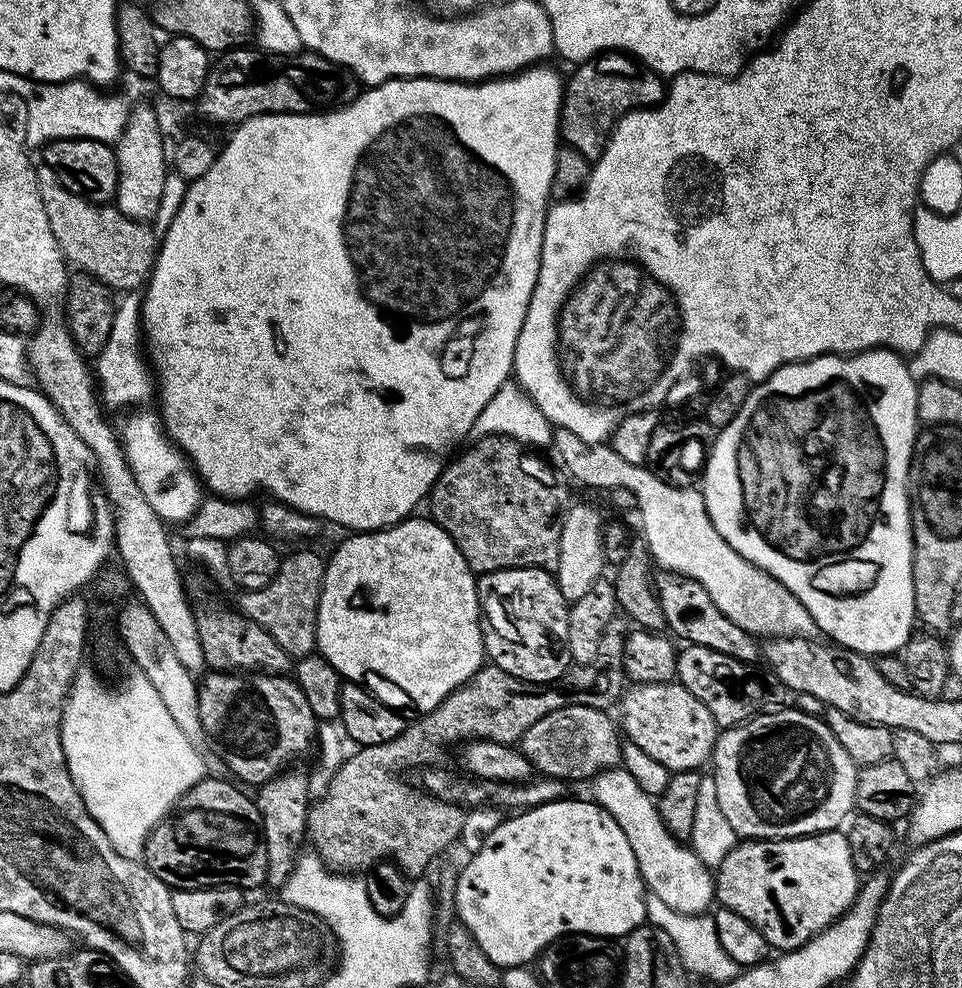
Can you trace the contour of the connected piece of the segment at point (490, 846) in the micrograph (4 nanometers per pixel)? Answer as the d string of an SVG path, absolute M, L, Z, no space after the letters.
M565 798L537 808L527 808L525 812L509 815L507 818L501 819L499 826L484 839L479 850L471 853L467 859L468 865L462 870L459 869L456 877L455 915L458 917L459 923L464 924L466 930L470 930L470 934L474 934L474 942L478 942L478 946L482 946L482 950L486 950L486 958L490 958L490 962L501 969L518 968L535 961L548 945L556 943L561 936L583 934L624 938L645 923L646 887L640 876L634 852L614 818L591 799L571 800L571 798Z

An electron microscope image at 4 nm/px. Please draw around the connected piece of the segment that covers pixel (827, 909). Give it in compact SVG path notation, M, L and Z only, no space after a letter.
M843 831L817 832L814 836L795 836L789 840L744 838L736 843L734 850L730 850L730 854L722 858L719 868L715 869L715 899L719 907L742 914L742 918L746 918L746 922L750 922L750 926L757 928L762 938L766 938L769 949L781 953L794 952L820 932L825 932L855 904L862 887L859 878L855 855Z

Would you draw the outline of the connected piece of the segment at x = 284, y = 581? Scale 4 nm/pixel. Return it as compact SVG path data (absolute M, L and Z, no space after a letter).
M292 552L285 560L283 557L279 561L276 575L266 586L245 591L238 604L239 611L243 612L246 618L258 622L258 626L262 626L262 630L266 630L266 634L270 634L270 638L274 638L274 642L278 642L278 646L282 646L282 650L286 650L289 657L311 656L316 648L316 619L325 563L325 557L320 557L316 552Z

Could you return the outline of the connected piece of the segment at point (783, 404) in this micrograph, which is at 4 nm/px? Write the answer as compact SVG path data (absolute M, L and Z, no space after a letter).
M870 348L867 352L845 356L816 356L812 360L783 364L749 391L746 402L742 402L742 410L734 414L725 428L715 433L712 453L704 464L702 491L706 514L710 514L710 522L714 522L718 534L722 534L722 538L726 538L746 562L778 578L778 582L782 582L782 586L786 586L806 610L810 610L810 618L814 618L817 629L825 632L831 643L869 658L899 653L914 634L912 624L917 623L912 581L912 505L908 503L908 472L912 469L912 451L916 449L918 435L917 387L901 353L886 348Z

